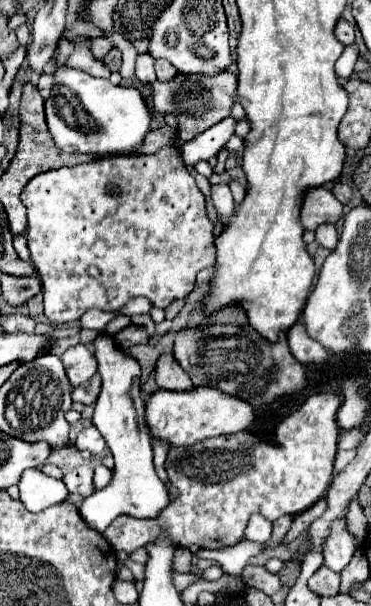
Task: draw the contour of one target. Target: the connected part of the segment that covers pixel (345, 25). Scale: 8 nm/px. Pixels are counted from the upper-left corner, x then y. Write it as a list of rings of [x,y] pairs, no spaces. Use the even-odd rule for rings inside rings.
[[[338,19],[336,29],[334,29],[334,35],[336,35],[336,39],[338,39],[340,43],[344,43],[344,45],[350,45],[350,43],[354,41],[354,29],[352,29],[352,25],[350,25],[348,21],[344,21],[344,19]]]

